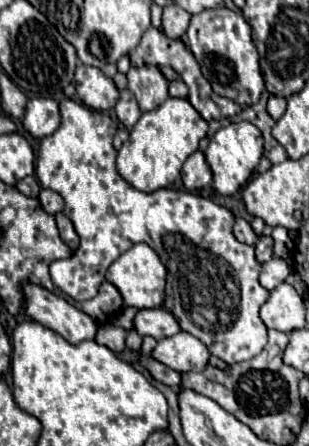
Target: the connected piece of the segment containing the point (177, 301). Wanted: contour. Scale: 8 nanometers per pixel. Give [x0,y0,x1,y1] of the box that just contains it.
[35,98,269,364]

